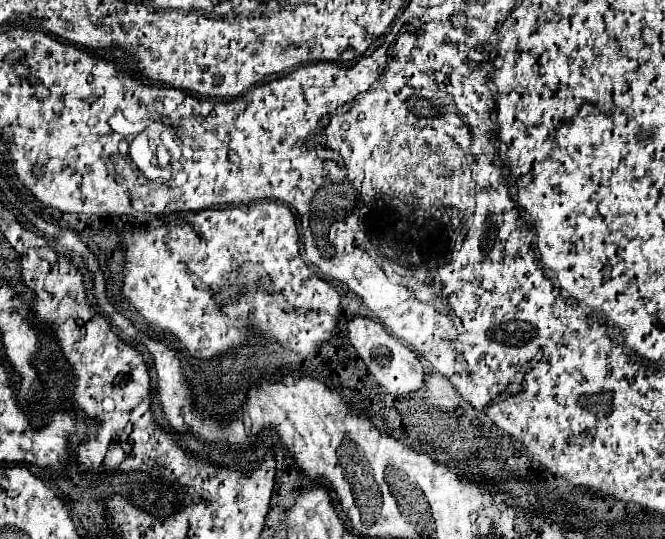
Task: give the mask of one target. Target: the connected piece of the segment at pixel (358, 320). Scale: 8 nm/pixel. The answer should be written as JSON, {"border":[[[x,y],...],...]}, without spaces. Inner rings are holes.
{"border":[[[354,316],[348,322],[348,336],[350,336],[350,342],[356,348],[358,356],[368,366],[368,372],[380,382],[380,386],[388,394],[392,394],[396,398],[404,398],[404,396],[424,388],[424,371],[416,353],[405,347],[402,342],[398,342],[396,338],[392,338],[384,330],[382,324],[374,322],[372,318]]]}

